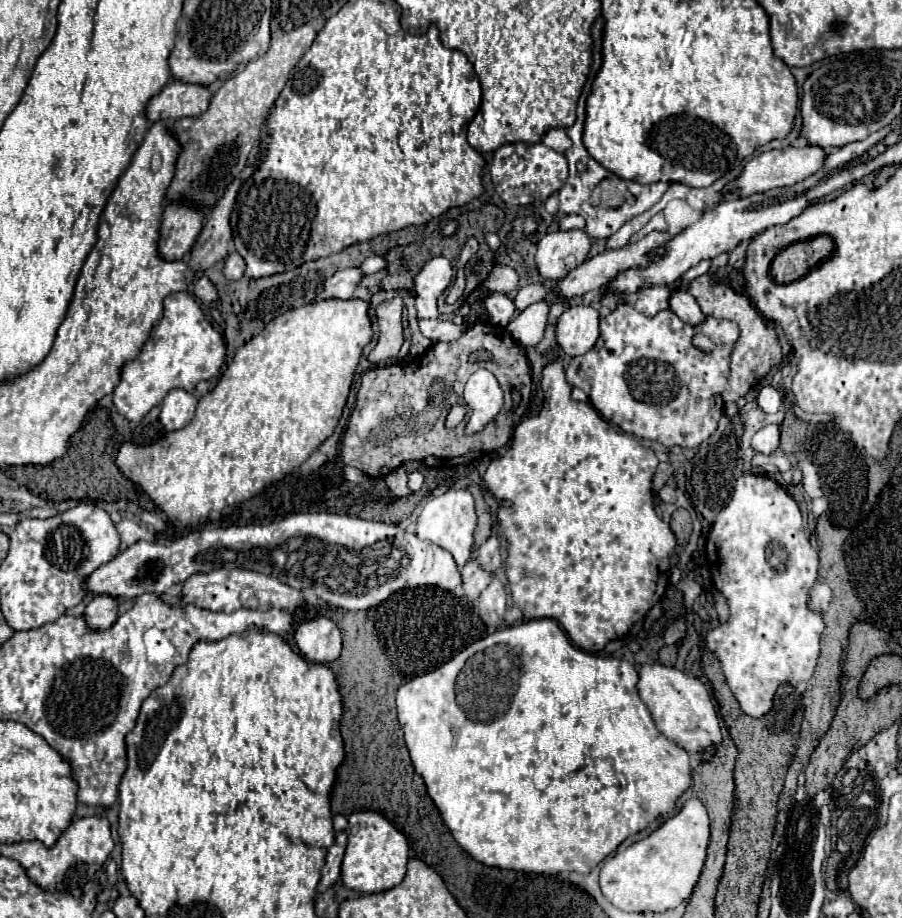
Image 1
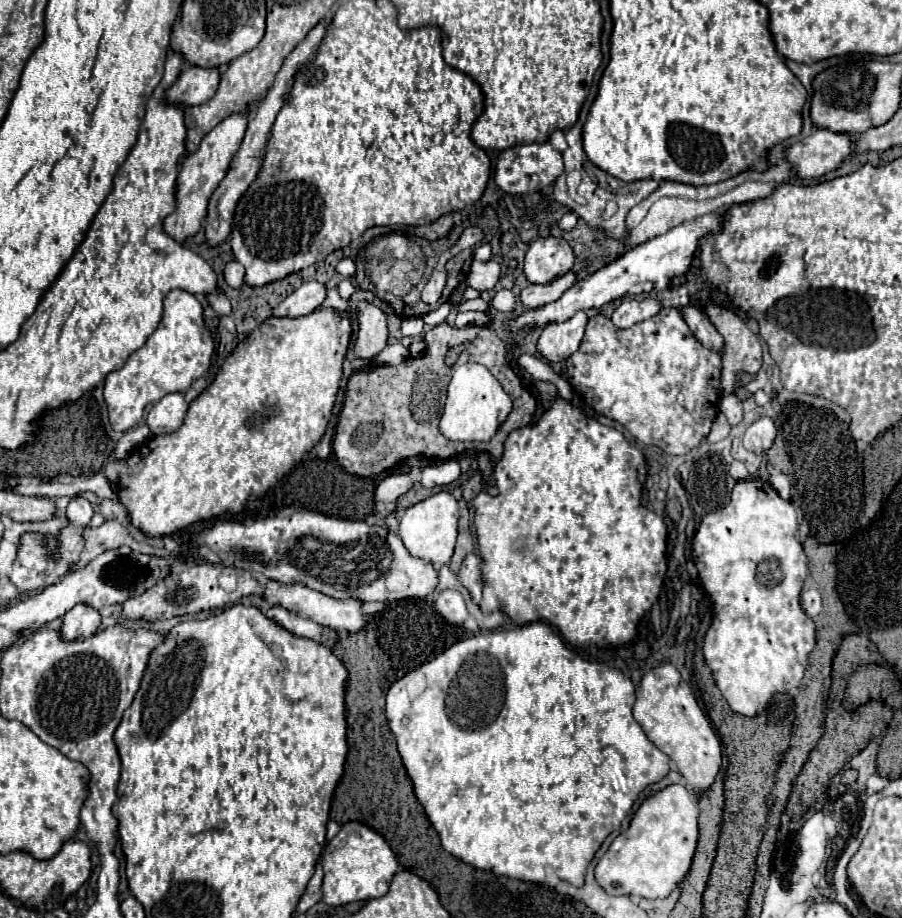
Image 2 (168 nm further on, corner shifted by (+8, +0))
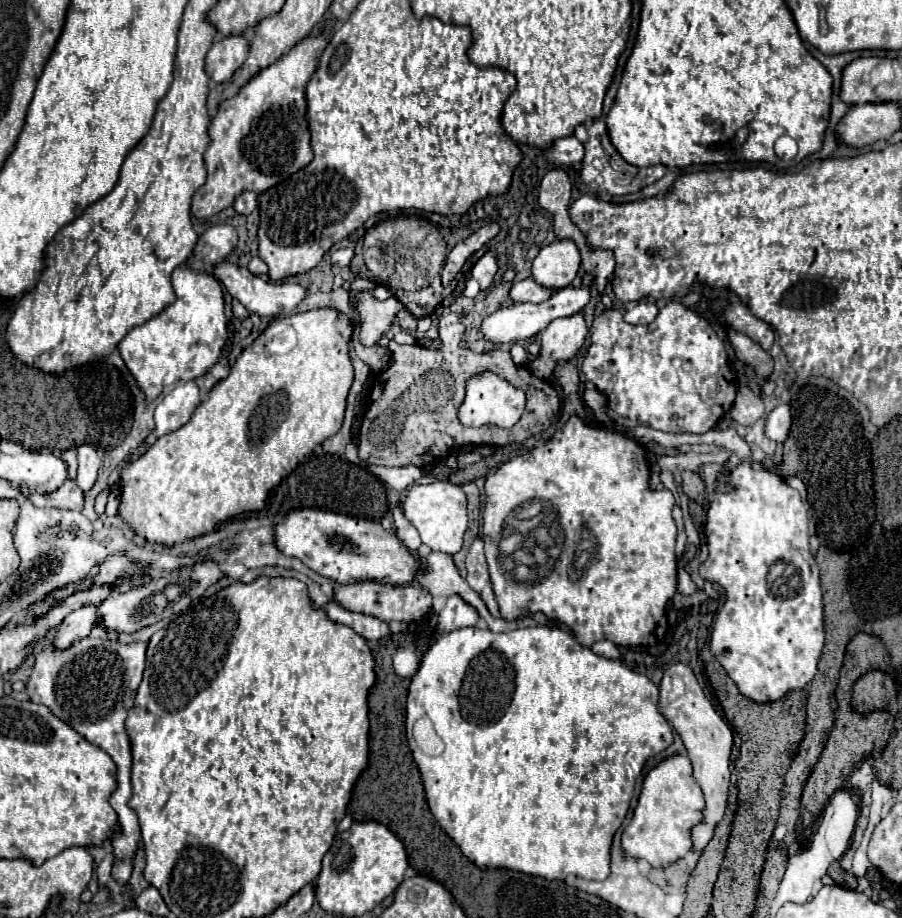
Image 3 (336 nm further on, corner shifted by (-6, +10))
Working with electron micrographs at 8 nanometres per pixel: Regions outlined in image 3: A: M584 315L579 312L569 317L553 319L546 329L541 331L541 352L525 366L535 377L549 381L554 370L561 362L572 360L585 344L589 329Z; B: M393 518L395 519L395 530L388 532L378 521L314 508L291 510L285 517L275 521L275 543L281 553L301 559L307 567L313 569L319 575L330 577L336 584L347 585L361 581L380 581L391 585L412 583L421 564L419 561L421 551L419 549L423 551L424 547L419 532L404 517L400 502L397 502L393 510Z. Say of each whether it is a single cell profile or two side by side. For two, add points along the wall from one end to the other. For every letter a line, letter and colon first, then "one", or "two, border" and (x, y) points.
A: one
B: two, border (394, 531), (396, 538), (404, 546), (418, 554)

